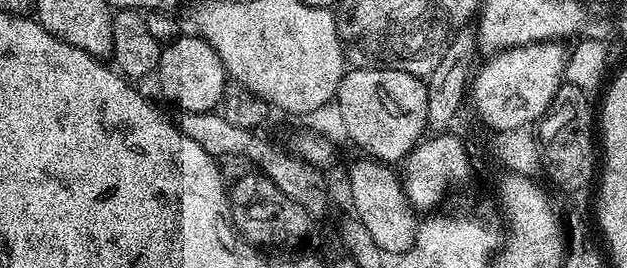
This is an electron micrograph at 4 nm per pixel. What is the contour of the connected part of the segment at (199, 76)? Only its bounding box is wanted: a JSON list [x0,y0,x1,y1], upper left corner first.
[157,34,229,112]

